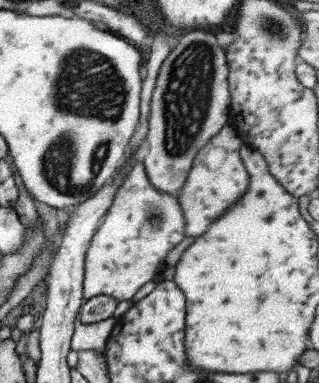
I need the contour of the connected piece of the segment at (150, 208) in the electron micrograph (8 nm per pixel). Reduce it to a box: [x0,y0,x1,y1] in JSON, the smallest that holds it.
[83,162,184,302]

